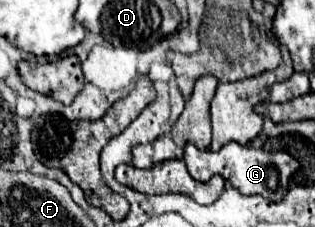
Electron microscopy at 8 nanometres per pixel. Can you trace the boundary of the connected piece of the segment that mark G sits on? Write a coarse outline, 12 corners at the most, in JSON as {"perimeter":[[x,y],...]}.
{"perimeter":[[239,143],[185,145],[195,181],[227,179],[243,195],[279,203],[297,159]]}

